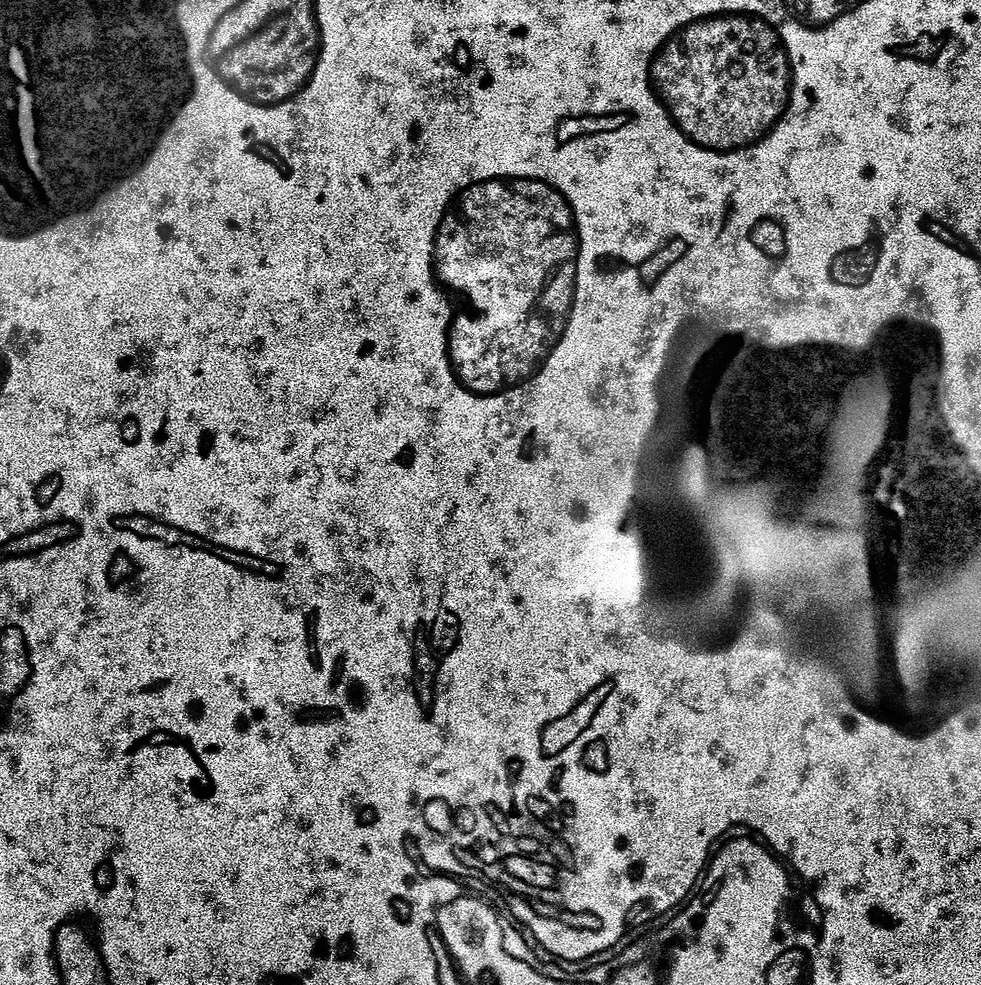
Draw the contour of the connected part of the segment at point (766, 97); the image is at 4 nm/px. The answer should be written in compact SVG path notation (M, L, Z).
M724 8L724 12L708 12L708 16L684 20L684 24L672 28L672 32L656 44L656 52L648 56L648 92L652 92L652 100L664 108L668 124L672 124L692 148L712 152L712 156L736 156L736 152L760 148L764 140L776 136L776 128L788 120L792 100L796 100L796 60L792 60L792 48L788 48L788 40L784 40L780 12L776 12L776 20L768 20L764 12Z

